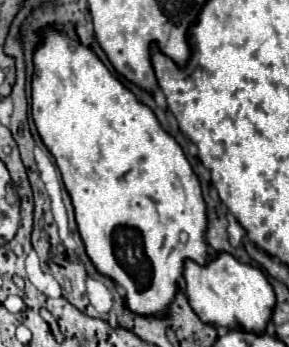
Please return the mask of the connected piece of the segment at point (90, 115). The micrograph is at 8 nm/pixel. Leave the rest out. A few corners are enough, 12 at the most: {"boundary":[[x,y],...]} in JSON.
{"boundary":[[60,24],[32,118],[100,274],[162,314],[208,260],[156,114]]}

